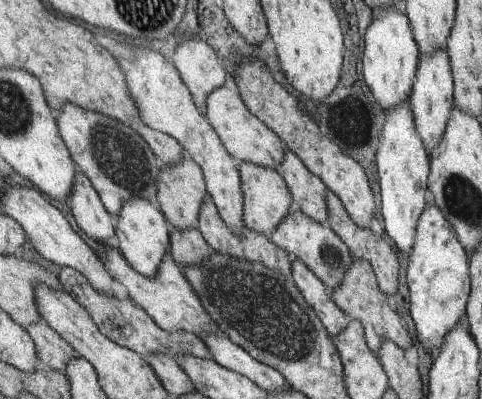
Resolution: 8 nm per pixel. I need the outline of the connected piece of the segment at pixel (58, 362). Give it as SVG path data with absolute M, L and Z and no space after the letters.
M44 319L28 326L28 333L36 344L38 360L41 365L65 372L65 368L76 358L76 350Z

